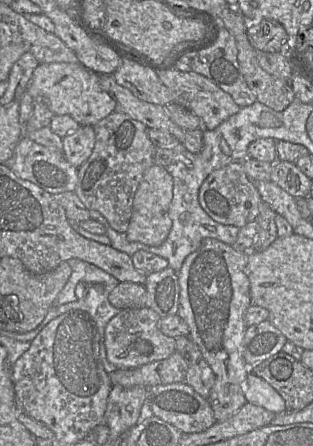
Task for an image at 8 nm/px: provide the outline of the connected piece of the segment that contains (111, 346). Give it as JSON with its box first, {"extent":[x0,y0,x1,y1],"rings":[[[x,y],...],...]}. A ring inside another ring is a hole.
{"extent":[106,308,175,370],"rings":[[[127,308],[120,310],[106,325],[106,358],[114,370],[139,368],[145,364],[163,360],[175,352],[175,338],[166,336],[159,328],[161,317],[151,308]]]}

